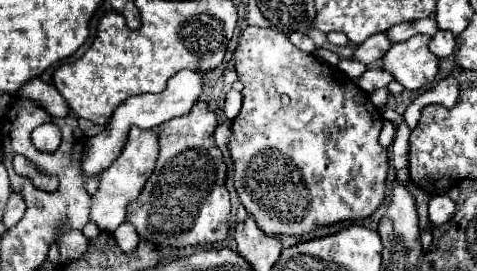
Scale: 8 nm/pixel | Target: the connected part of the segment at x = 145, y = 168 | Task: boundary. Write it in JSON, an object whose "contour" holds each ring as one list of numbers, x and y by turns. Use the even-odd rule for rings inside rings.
{"contour":[[132,127,130,135,126,139,124,151,118,155,118,159,104,169,102,173,98,173,98,189,96,193,90,197,90,221,94,221,100,231,104,233,114,233,116,227,120,223,124,223,126,217,126,203,136,199,138,193,142,191,142,185,146,183,146,179,150,177,154,163,158,157,158,137,154,129,138,129]]}

